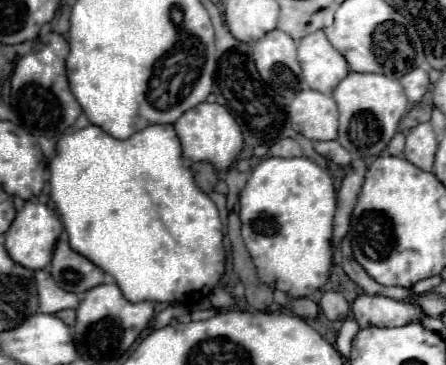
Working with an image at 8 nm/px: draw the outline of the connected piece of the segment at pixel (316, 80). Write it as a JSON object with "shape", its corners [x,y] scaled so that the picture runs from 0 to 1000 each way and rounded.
{"shape":[[[733,77],[711,82],[670,110],[670,175],[697,247],[742,258],[756,241],[756,225],[783,203],[783,181],[742,126],[729,82]]]}

